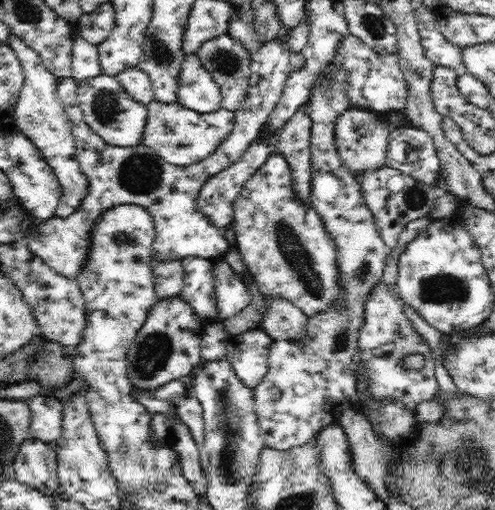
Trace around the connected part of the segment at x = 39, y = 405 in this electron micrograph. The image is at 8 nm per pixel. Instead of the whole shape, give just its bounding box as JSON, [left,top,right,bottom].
[26,396,64,444]

